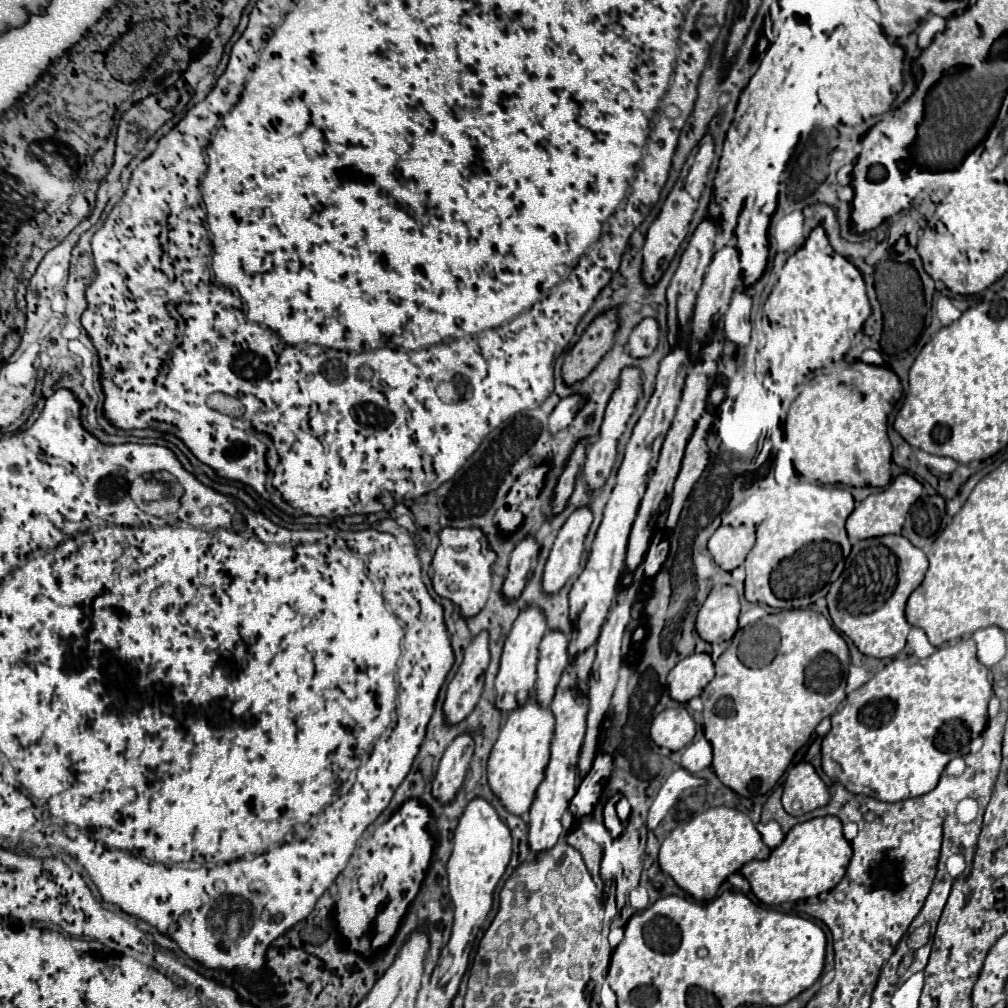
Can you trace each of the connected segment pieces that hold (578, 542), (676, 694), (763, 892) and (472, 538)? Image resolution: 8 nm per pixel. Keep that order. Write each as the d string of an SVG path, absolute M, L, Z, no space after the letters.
M579 508L569 516L545 564L543 592L547 594L559 592L565 586L565 582L575 574L583 552L583 540L591 522L593 522L593 516L587 508Z
M691 654L683 658L667 676L669 696L675 702L687 704L691 698L701 696L703 688L713 680L713 662L709 654Z
M823 816L793 826L767 860L753 860L745 864L741 874L749 880L753 894L763 904L777 906L829 892L843 878L849 858L851 844L843 838L841 820L837 816Z
M445 528L439 534L439 546L433 556L433 590L441 596L451 600L455 606L459 606L463 618L477 616L481 608L487 602L489 588L491 588L491 566L495 562L495 552L487 548L487 538L481 530L457 530L457 528Z

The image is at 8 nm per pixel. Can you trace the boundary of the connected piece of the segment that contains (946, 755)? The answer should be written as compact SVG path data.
M913 628L905 650L925 660L911 664L895 658L859 690L847 694L845 706L831 716L831 730L821 746L821 764L827 776L837 778L853 794L865 794L883 802L901 802L931 792L947 762L969 754L971 740L983 732L987 724L987 702L993 694L991 682L987 680L989 670L977 660L975 642L971 638L937 650L929 644L927 634L921 628Z

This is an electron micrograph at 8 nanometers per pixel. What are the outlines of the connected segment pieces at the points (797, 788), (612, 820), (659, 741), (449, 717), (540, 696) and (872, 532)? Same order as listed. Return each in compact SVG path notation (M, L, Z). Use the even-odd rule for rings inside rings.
M807 762L793 766L783 784L783 808L791 816L803 816L829 802L829 790Z
M611 799L604 807L603 821L605 827L612 836L617 838L623 833L623 824L617 816L613 799Z
M685 706L663 710L651 724L651 738L657 746L671 752L687 746L695 736L695 722Z
M481 632L465 650L465 658L447 686L445 702L443 702L443 718L447 724L459 724L465 720L479 696L483 692L483 678L489 664L489 650L487 650L487 632Z
M547 632L539 646L539 664L537 664L537 684L535 700L549 708L551 696L555 696L555 684L567 668L567 638L561 632Z
M909 474L897 476L885 490L867 496L847 518L847 534L853 540L865 540L865 538L877 538L877 536L887 536L887 534L899 534L905 522L905 516L909 508L915 504L915 500L921 496L921 482L917 482Z

